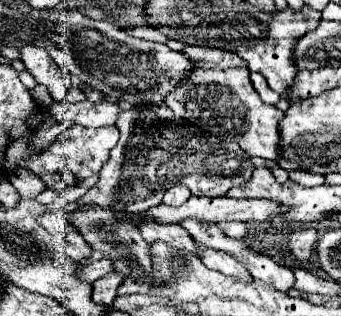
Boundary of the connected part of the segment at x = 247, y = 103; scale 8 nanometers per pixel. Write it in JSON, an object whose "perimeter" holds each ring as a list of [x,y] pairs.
{"perimeter":[[[187,45],[183,53],[195,61],[195,69],[189,79],[179,81],[175,93],[165,99],[165,105],[177,117],[207,129],[207,133],[223,133],[223,137],[237,141],[247,155],[275,161],[279,157],[279,121],[283,111],[261,101],[251,85],[245,61],[233,51],[207,45]]]}

